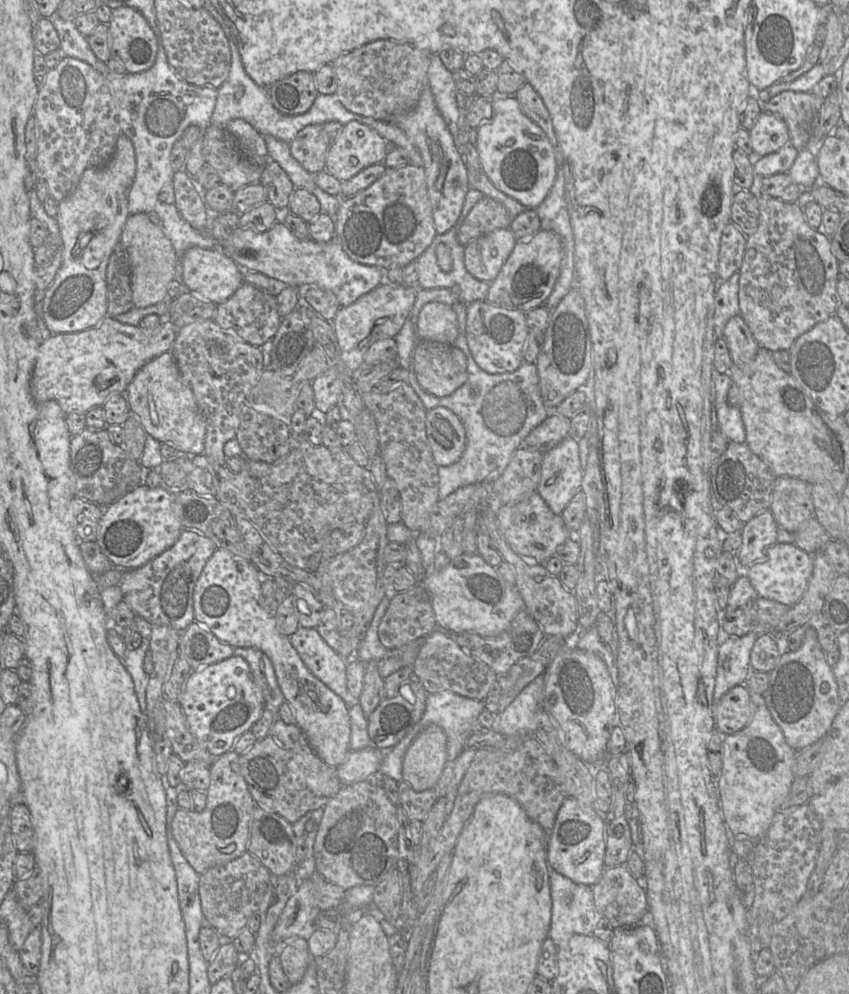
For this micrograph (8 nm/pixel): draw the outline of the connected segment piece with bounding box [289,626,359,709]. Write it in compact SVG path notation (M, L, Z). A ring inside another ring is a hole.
M299 626L289 639L309 671L342 698L348 709L359 704L347 688L346 658L331 648L316 628Z

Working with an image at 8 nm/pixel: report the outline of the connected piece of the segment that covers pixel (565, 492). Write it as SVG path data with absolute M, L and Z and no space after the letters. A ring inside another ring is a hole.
M569 435L550 451L543 453L541 475L536 492L555 514L560 515L573 496L581 490L582 479L578 439Z

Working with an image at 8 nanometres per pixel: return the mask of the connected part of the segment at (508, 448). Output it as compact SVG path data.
M449 288L418 289L409 315L414 325L422 307L430 302L450 305L456 313L458 335L453 344L465 354L468 372L468 379L461 387L448 396L437 397L429 394L419 385L412 371L412 365L409 369L408 384L426 410L440 406L448 408L460 418L466 431L466 446L461 457L453 464L438 468L438 497L442 500L460 487L489 482L490 479L500 474L528 434L552 411L544 404L535 363L524 361L515 371L500 374L490 374L479 368L466 340L467 304L460 301Z

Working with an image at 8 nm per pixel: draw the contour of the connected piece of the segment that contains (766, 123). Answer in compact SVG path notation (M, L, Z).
M761 112L749 131L752 154L765 156L789 144L787 124L779 116Z

